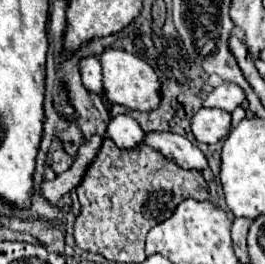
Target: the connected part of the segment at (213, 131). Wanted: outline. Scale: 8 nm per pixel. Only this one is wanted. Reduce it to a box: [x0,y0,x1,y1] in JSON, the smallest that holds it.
[192,108,232,144]

